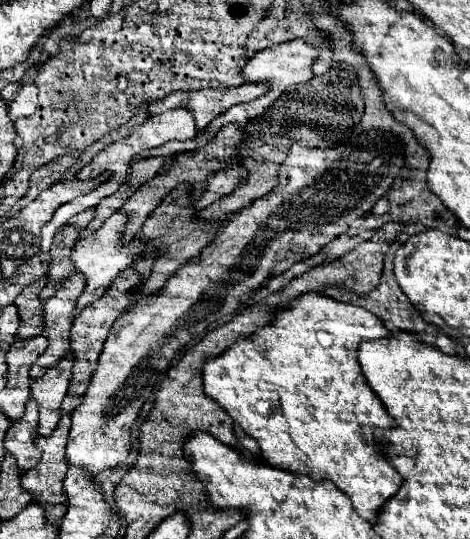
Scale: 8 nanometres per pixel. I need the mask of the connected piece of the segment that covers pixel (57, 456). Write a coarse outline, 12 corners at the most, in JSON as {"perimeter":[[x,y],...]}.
{"perimeter":[[71,419],[37,437],[39,463],[21,477],[35,503],[63,499],[63,447]]}

